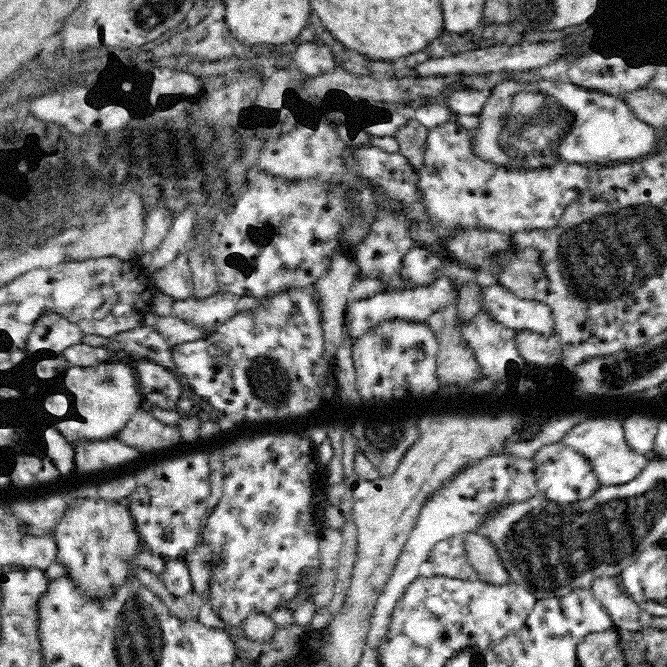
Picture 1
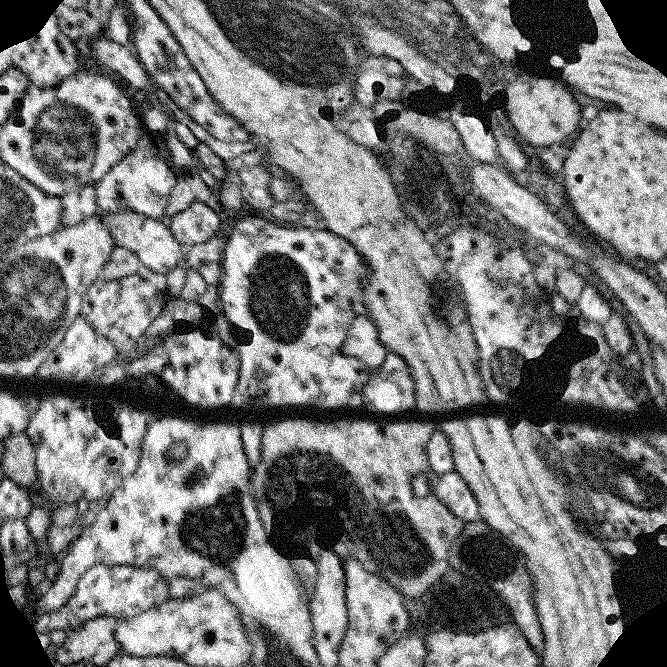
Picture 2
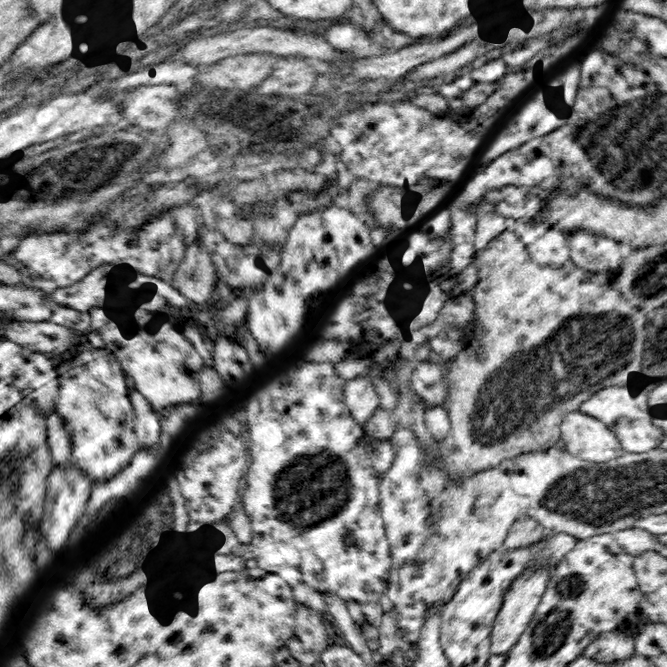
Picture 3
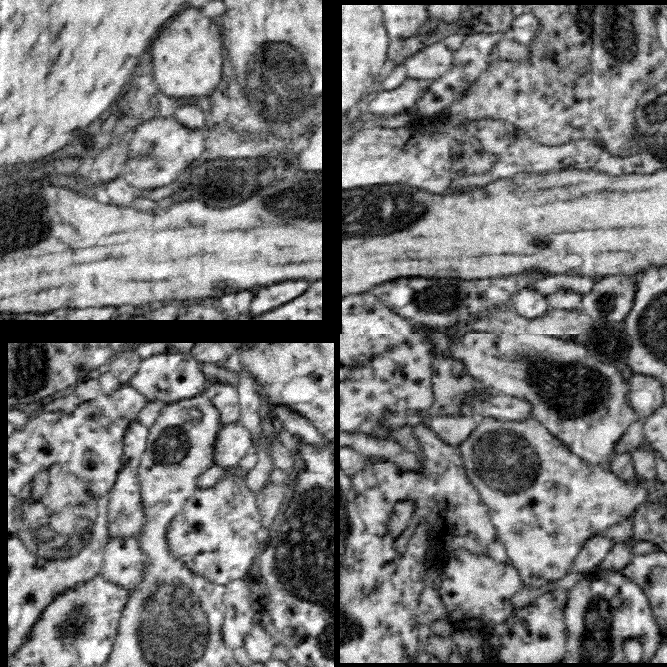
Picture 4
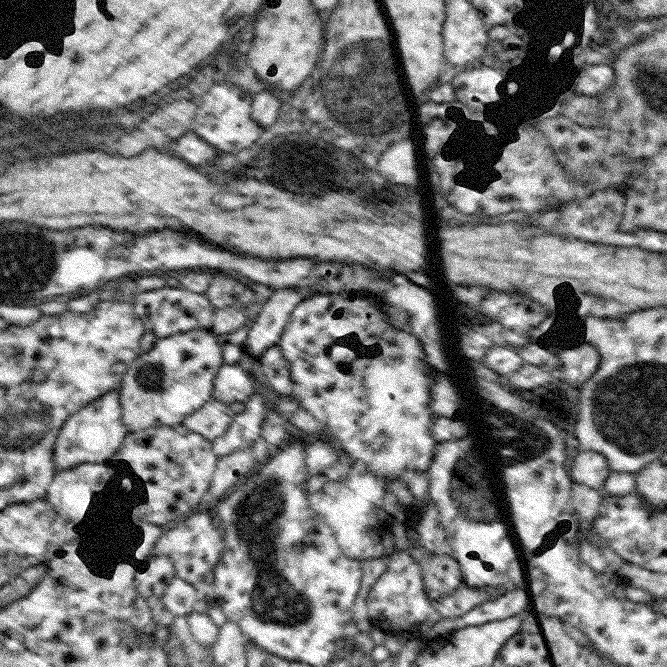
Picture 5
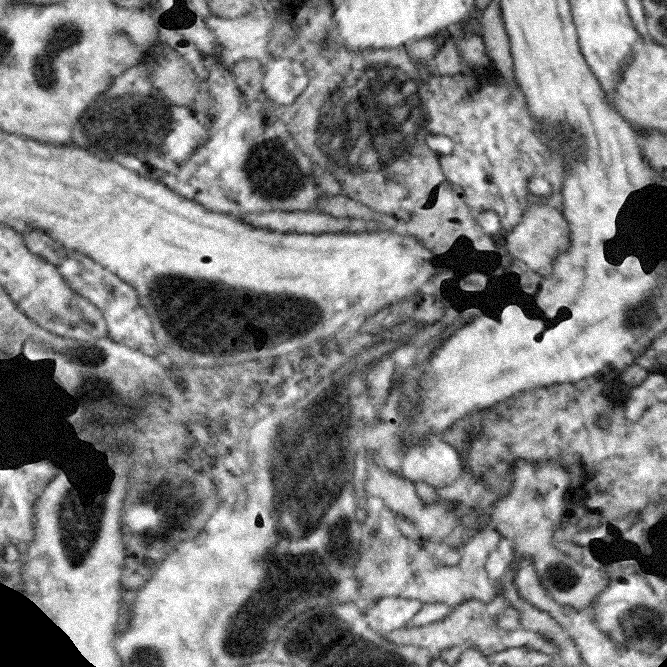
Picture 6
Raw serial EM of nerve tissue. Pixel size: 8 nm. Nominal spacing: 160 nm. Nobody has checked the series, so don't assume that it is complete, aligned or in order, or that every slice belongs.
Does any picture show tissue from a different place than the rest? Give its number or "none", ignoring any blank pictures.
6

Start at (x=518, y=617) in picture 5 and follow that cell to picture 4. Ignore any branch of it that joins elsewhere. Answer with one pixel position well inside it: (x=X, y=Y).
(x=521, y=654)

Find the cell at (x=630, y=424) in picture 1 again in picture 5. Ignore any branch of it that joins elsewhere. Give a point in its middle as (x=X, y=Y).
(x=589, y=470)

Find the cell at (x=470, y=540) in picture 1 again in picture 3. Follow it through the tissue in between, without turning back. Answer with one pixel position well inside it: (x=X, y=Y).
(x=524, y=532)

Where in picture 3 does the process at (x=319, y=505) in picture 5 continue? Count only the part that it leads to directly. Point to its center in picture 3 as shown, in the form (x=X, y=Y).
(x=443, y=531)

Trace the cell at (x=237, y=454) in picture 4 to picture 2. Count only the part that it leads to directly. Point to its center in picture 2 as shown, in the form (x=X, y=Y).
(x=153, y=243)

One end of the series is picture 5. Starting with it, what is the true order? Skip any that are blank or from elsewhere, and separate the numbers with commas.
5, 4, 2, 3, 1

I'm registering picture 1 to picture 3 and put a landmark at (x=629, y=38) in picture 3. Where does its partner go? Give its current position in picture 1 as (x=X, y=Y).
(x=625, y=139)

